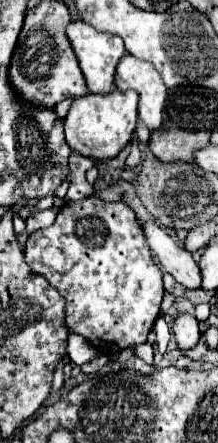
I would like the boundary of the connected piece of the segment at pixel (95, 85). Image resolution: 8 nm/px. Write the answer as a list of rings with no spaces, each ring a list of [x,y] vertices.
[[[75,20],[69,24],[67,38],[71,40],[71,48],[77,54],[77,60],[83,70],[83,76],[87,80],[89,92],[97,92],[97,94],[113,92],[115,90],[115,68],[117,68],[119,60],[127,54],[123,40],[119,36],[109,34],[109,32],[99,32],[93,26],[85,24],[83,20]]]

